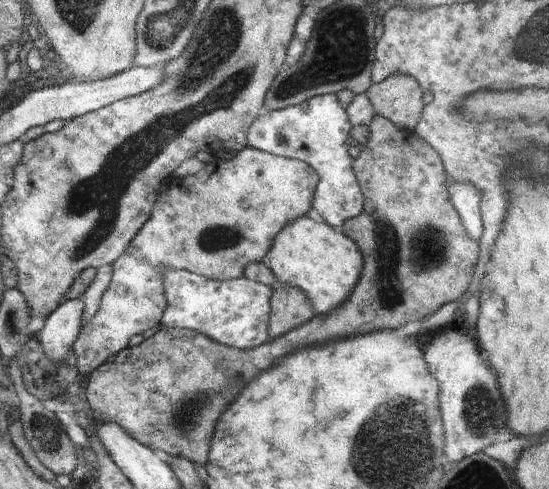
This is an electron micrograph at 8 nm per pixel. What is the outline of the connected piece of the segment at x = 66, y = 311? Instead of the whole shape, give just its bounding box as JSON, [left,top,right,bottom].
[34,298,84,364]

